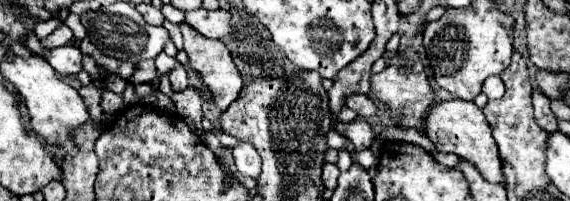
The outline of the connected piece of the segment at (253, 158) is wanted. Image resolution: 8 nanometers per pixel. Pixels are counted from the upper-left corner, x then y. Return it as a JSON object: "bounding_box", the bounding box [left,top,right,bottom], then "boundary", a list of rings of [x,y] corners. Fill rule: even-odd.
{"bounding_box":[234,144,262,180],"boundary":[[[250,144],[234,146],[234,160],[236,160],[236,170],[242,176],[250,176],[256,180],[256,176],[260,172],[260,164],[262,164],[256,148],[252,148]]]}

